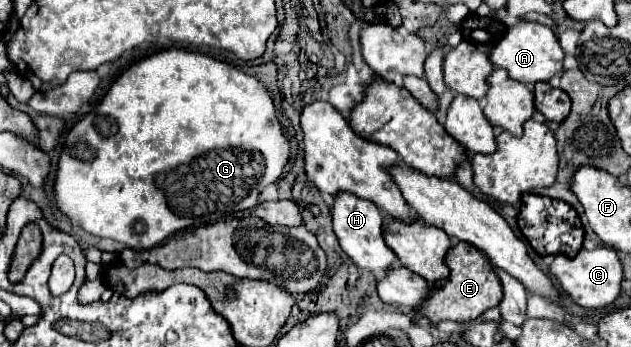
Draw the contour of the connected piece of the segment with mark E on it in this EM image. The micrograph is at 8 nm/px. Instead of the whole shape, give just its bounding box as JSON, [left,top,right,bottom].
[415,243,501,325]

